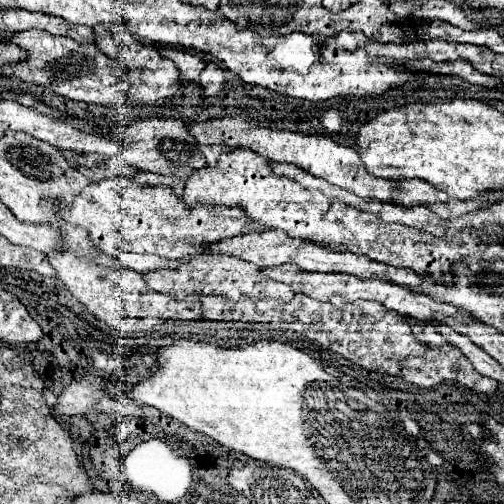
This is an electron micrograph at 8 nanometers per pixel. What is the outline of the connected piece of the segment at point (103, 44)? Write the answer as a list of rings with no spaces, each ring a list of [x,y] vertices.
[[[95,26],[93,30],[97,32],[97,48],[99,48],[105,56],[109,56],[109,58],[117,60],[117,58],[119,58],[119,54],[121,54],[121,50],[119,50],[119,46],[115,44],[113,34],[111,34],[105,26]]]

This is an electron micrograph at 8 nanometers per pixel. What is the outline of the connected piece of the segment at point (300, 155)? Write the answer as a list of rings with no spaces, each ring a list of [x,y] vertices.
[[[221,118],[221,120],[211,120],[205,124],[193,124],[189,126],[189,132],[193,132],[193,136],[197,138],[201,146],[215,146],[219,152],[247,148],[273,162],[293,164],[309,172],[311,176],[327,180],[331,186],[339,186],[363,198],[377,198],[381,202],[389,202],[389,196],[395,184],[393,180],[371,176],[353,148],[339,146],[329,136],[321,136],[321,134],[311,136],[311,134],[299,134],[299,132],[287,132],[287,130],[271,130],[271,128],[261,126],[259,122],[243,120],[243,118]]]

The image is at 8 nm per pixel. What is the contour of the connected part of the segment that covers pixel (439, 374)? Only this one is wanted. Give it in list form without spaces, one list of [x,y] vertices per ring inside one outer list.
[[[429,324],[429,326],[411,326],[411,332],[415,334],[415,338],[427,346],[427,352],[423,356],[409,356],[405,358],[403,366],[401,366],[401,378],[405,382],[411,382],[411,384],[417,384],[421,388],[433,388],[441,382],[455,382],[459,386],[465,386],[473,392],[479,392],[479,394],[487,394],[487,396],[497,396],[497,382],[495,380],[489,380],[485,376],[481,376],[477,370],[473,370],[473,366],[467,362],[467,358],[455,348],[451,346],[437,330],[437,326]]]

